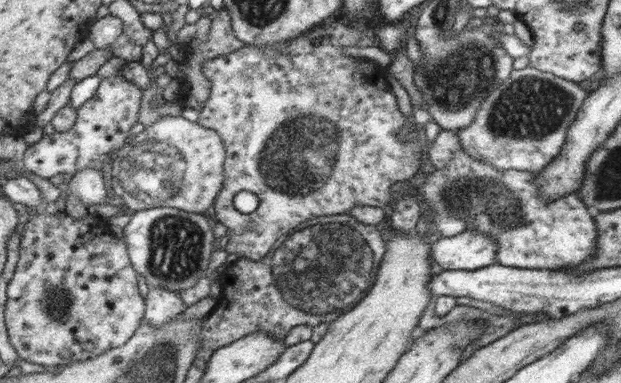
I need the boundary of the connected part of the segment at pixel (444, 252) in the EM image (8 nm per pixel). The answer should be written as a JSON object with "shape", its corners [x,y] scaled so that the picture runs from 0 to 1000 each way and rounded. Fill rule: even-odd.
{"shape":[[[744,603],[729,616],[705,619],[696,640],[699,692],[707,708],[765,708],[799,681],[800,629],[783,606]]]}

